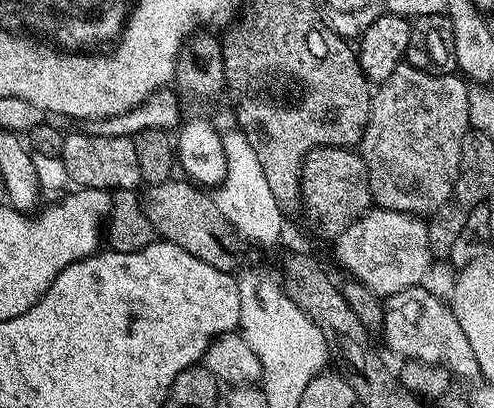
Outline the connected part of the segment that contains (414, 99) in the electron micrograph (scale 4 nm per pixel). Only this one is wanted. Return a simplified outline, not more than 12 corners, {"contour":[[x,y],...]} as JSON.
{"contour":[[407,64],[358,147],[379,209],[452,197],[469,83]]}

